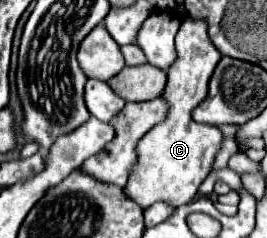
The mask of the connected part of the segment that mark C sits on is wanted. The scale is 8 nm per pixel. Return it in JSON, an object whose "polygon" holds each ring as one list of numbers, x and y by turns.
{"polygon":[[190,16,182,20,176,34,176,52,178,60,168,68,168,84,162,94,168,104,168,114,138,142,138,164,124,186,124,192,142,208,152,206,154,202,182,206,194,200,200,184,212,172,212,164,224,142,220,128,192,120,192,110,206,98,210,76,222,58,208,38,204,20,190,20]]}

